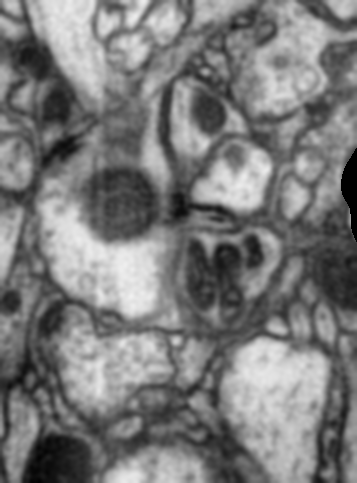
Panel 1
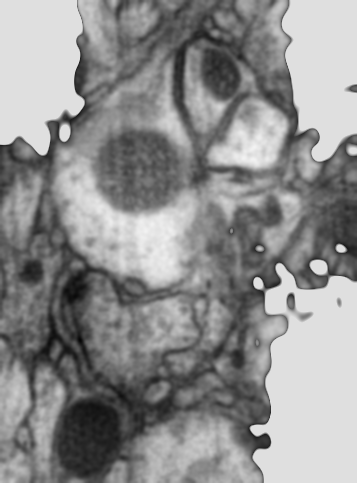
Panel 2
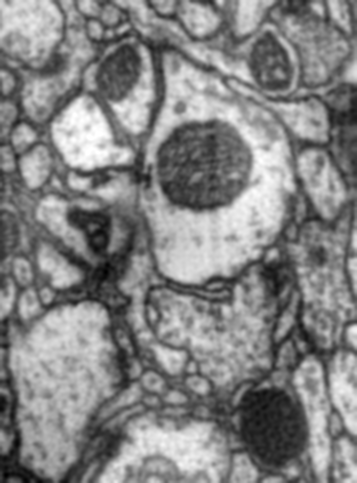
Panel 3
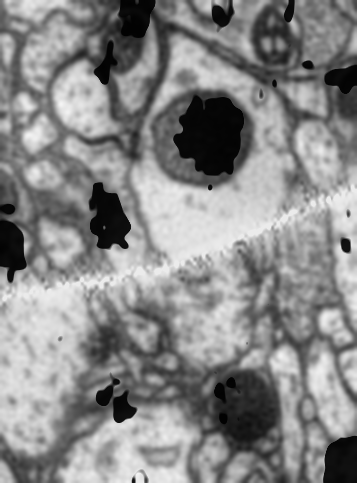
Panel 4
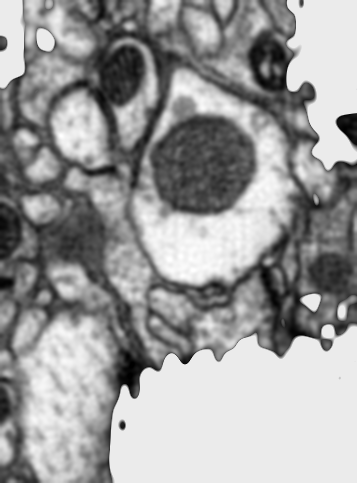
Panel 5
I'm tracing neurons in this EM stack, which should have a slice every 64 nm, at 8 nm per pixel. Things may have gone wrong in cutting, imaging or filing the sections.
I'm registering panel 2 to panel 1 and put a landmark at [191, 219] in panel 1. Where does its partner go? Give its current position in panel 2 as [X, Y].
[209, 182]

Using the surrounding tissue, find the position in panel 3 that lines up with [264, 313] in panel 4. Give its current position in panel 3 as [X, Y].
[287, 333]

